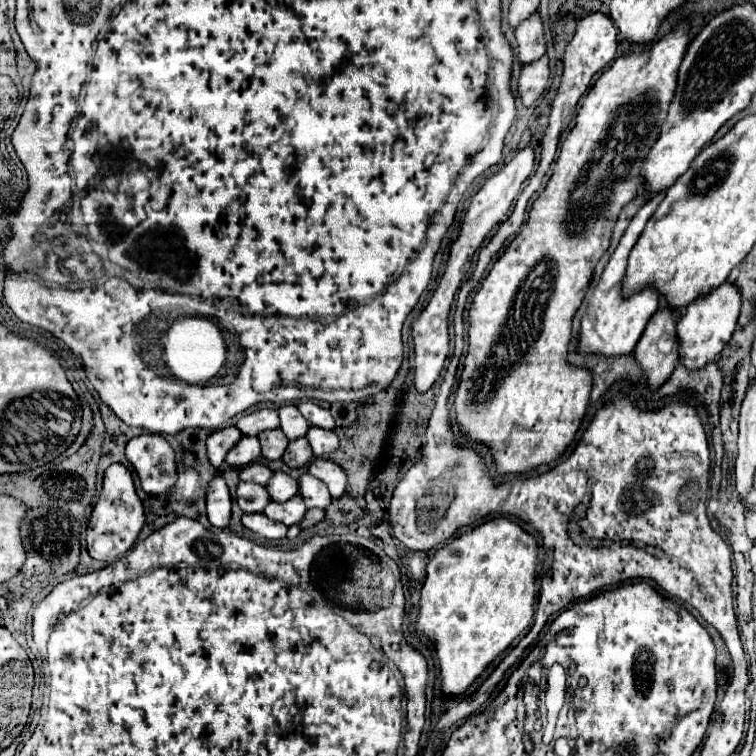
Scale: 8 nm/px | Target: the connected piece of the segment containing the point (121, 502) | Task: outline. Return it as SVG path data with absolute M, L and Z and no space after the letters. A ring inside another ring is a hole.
M121 463L109 465L105 471L99 501L89 517L89 527L87 527L89 555L97 561L115 561L135 543L143 525L145 525L145 509L143 509L141 499L137 497L131 471Z

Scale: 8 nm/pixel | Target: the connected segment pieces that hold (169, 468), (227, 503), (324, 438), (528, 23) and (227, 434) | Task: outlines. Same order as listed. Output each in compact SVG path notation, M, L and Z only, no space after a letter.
M139 435L127 443L125 455L135 467L141 487L149 495L161 495L177 481L175 453L161 435Z
M215 477L207 489L207 517L217 529L225 529L231 519L231 495L223 477Z
M311 425L309 431L307 431L307 439L309 439L309 443L313 447L313 453L317 457L329 455L329 453L339 449L339 437L337 437L335 431L325 431L321 427L313 427Z
M533 13L529 19L517 25L515 29L517 37L517 53L519 61L523 65L537 61L541 55L545 55L545 33L543 33L543 19L539 13Z
M225 427L225 429L217 429L209 435L207 439L207 455L213 467L221 467L227 453L231 451L231 447L235 447L241 441L243 433L237 431L237 427Z

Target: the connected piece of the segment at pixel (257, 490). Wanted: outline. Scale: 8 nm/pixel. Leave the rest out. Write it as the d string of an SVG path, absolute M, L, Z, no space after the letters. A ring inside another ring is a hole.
M239 483L237 485L237 503L245 513L263 513L269 505L269 493L257 483Z

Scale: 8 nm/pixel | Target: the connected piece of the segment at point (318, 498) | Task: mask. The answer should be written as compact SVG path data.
M305 473L299 479L299 495L303 497L307 507L319 507L319 509L327 509L333 501L333 497L329 495L325 483L321 483L319 479L315 479L313 475Z

